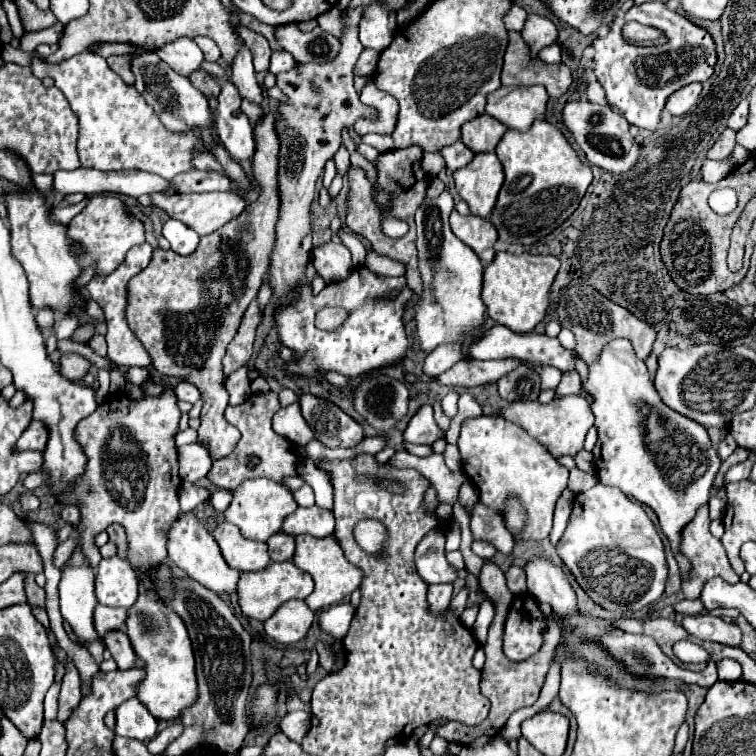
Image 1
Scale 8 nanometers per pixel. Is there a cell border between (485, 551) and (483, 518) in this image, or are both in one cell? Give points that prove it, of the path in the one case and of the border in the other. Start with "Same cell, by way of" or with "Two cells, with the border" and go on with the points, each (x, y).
Two cells, with the border (474, 541), (482, 540), (485, 542), (489, 542), (489, 544), (492, 544), (496, 548), (496, 551)

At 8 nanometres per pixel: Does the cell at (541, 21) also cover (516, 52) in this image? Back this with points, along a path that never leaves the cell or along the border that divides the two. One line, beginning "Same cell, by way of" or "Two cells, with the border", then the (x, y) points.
Two cells, with the border (521, 33), (523, 40), (525, 41), (525, 44), (529, 47), (529, 56), (535, 60), (540, 59)

